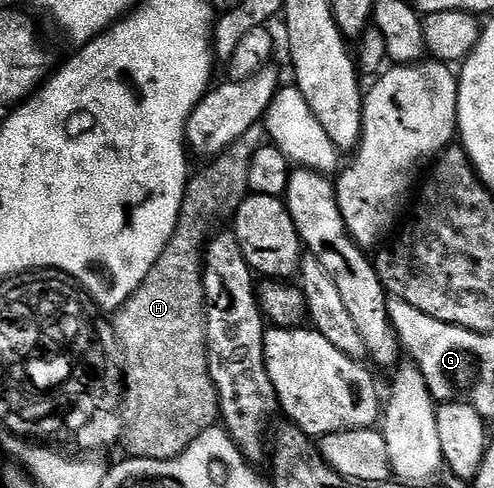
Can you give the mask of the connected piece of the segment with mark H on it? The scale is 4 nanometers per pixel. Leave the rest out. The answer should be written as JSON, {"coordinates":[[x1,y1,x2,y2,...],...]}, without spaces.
{"coordinates":[[261,127,249,128,217,157,203,172,186,181,186,193,180,206,178,225,156,266,148,270,148,278,113,313,114,333,118,335,120,356,124,361,124,427,121,443,126,444,125,455,136,459,174,459,188,450,196,438,219,423,218,395,209,373,209,350,206,348,206,302,202,284,203,261,207,244,212,237,214,223,222,212,222,200,218,196,242,198,250,192,249,164,264,145]]}

